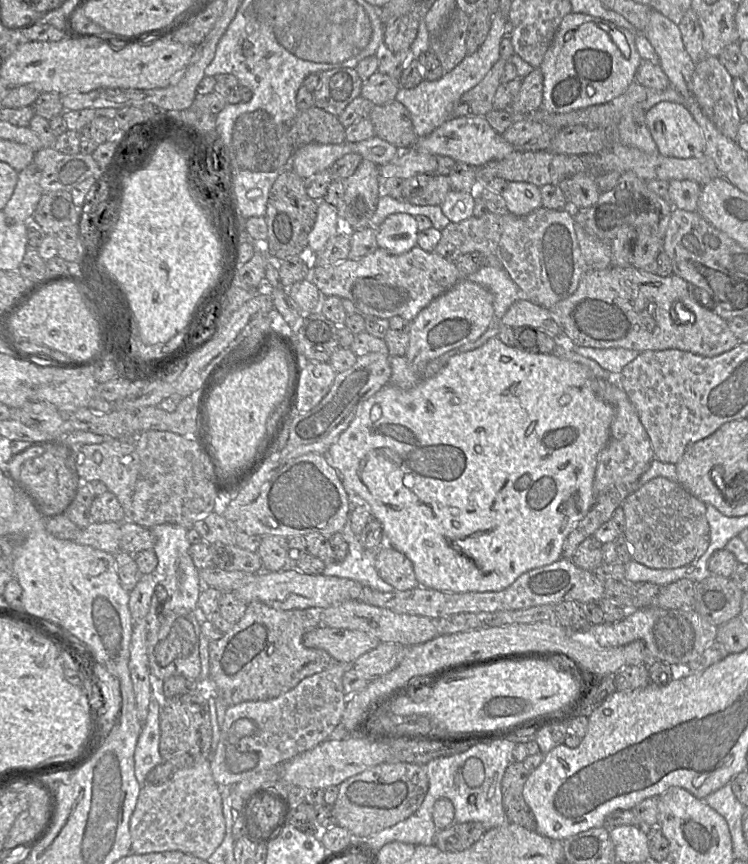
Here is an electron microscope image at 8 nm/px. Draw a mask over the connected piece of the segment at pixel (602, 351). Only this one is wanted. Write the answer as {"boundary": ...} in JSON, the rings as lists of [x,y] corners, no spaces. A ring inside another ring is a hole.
{"boundary":[[[573,346],[573,351],[595,361],[602,369],[620,374],[622,369],[640,353],[625,348],[592,348]]]}

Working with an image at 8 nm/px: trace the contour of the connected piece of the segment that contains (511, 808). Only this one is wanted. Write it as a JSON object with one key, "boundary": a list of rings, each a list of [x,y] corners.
{"boundary":[[[512,762],[502,779],[502,800],[509,822],[536,831],[535,817],[523,798],[523,787],[530,773],[523,762]]]}

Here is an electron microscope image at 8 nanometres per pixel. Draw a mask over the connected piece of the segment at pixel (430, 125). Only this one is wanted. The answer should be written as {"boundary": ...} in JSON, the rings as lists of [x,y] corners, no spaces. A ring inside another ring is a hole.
{"boundary":[[[497,12],[493,14],[491,28],[483,44],[472,54],[467,54],[464,59],[452,70],[434,81],[423,79],[416,87],[411,89],[400,88],[395,100],[400,102],[409,111],[414,131],[417,137],[424,137],[453,117],[455,102],[467,91],[472,89],[490,71],[492,66],[501,58],[500,43],[504,34],[506,16]]]}

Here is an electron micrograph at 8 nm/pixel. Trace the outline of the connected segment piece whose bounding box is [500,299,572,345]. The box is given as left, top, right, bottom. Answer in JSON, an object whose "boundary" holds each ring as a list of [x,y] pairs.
{"boundary":[[[517,300],[500,319],[500,325],[519,328],[528,326],[539,329],[551,336],[557,345],[561,342],[572,342],[552,316],[549,308],[539,306],[529,300]]]}

